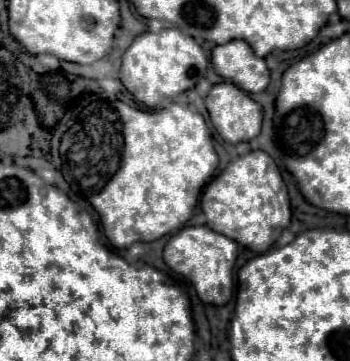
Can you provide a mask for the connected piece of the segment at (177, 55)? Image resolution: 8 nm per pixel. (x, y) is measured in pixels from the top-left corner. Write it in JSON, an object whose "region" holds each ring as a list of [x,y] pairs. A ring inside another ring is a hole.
{"region":[[[165,28],[155,34],[153,32],[139,34],[133,40],[133,44],[123,54],[119,80],[135,96],[137,104],[155,108],[165,98],[195,88],[199,78],[205,76],[205,68],[207,68],[205,50],[189,34],[183,34],[177,28]]]}

